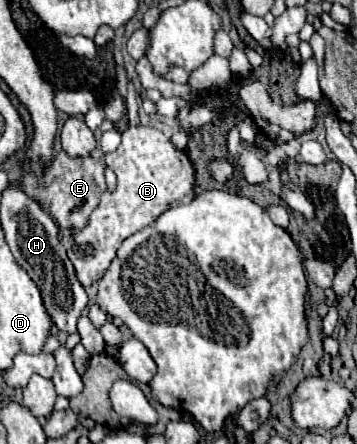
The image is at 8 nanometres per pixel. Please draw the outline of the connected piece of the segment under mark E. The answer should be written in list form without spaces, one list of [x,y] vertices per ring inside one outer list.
[[[64,150],[58,152],[54,162],[46,168],[40,168],[38,172],[24,174],[16,184],[30,194],[38,204],[46,206],[50,214],[56,218],[60,228],[74,228],[82,230],[88,220],[92,210],[98,206],[102,192],[106,192],[106,182],[104,182],[104,170],[106,166],[98,162],[96,158],[70,158]]]

